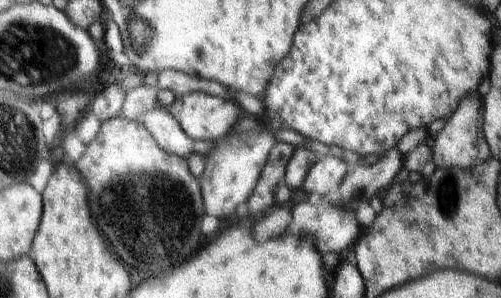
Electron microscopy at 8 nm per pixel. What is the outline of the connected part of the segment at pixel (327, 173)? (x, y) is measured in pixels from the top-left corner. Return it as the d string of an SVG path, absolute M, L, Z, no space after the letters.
M333 155L320 157L309 169L302 182L303 190L337 199L339 185L347 174L347 160Z

